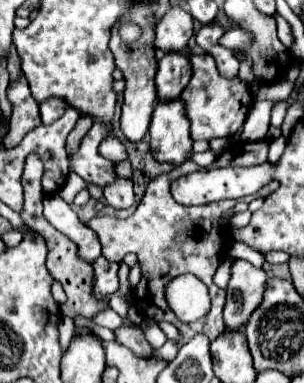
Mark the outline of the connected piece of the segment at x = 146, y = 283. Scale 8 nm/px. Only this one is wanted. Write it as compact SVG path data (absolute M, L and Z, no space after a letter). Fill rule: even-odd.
M188 160L188 162L182 162L180 166L176 166L172 172L152 178L150 184L146 186L144 198L140 200L136 212L130 218L116 220L112 216L96 216L88 222L88 226L98 234L100 244L102 244L102 254L107 260L121 262L128 253L138 256L142 278L140 278L140 284L132 290L132 298L138 298L138 300L134 300L134 304L140 308L140 312L144 316L172 322L182 332L182 340L178 342L180 346L186 344L196 334L206 334L210 340L214 340L226 330L224 320L222 320L226 290L218 288L212 282L212 276L218 268L220 254L224 252L224 246L230 240L228 230L218 224L218 218L226 210L230 210L232 204L230 204L230 200L224 200L224 202L212 202L208 206L180 206L180 204L176 204L176 200L170 194L170 184L176 178L180 178L186 172L192 172L196 168L198 166L194 164L194 160ZM178 272L190 272L190 274L202 278L202 282L208 286L210 298L212 298L210 312L204 318L190 322L190 324L180 322L166 304L166 284L172 278L176 278Z

